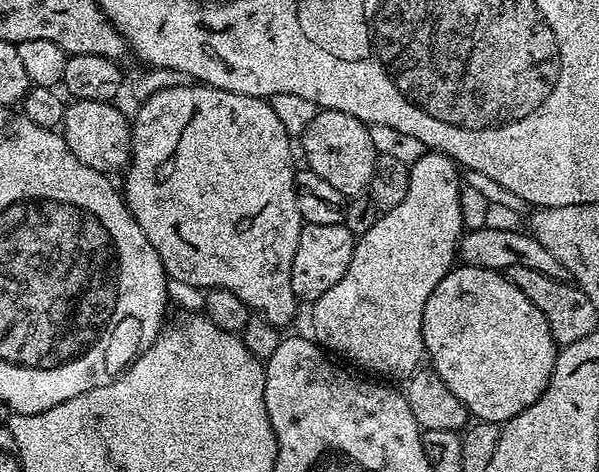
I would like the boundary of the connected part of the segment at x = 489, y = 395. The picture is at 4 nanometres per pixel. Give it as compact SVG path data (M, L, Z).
M455 265L436 284L428 304L424 304L422 345L428 362L440 380L452 388L454 395L466 405L467 411L479 422L505 424L524 408L536 404L552 376L559 345L554 341L548 319L516 284L507 280L505 273L482 267Z

